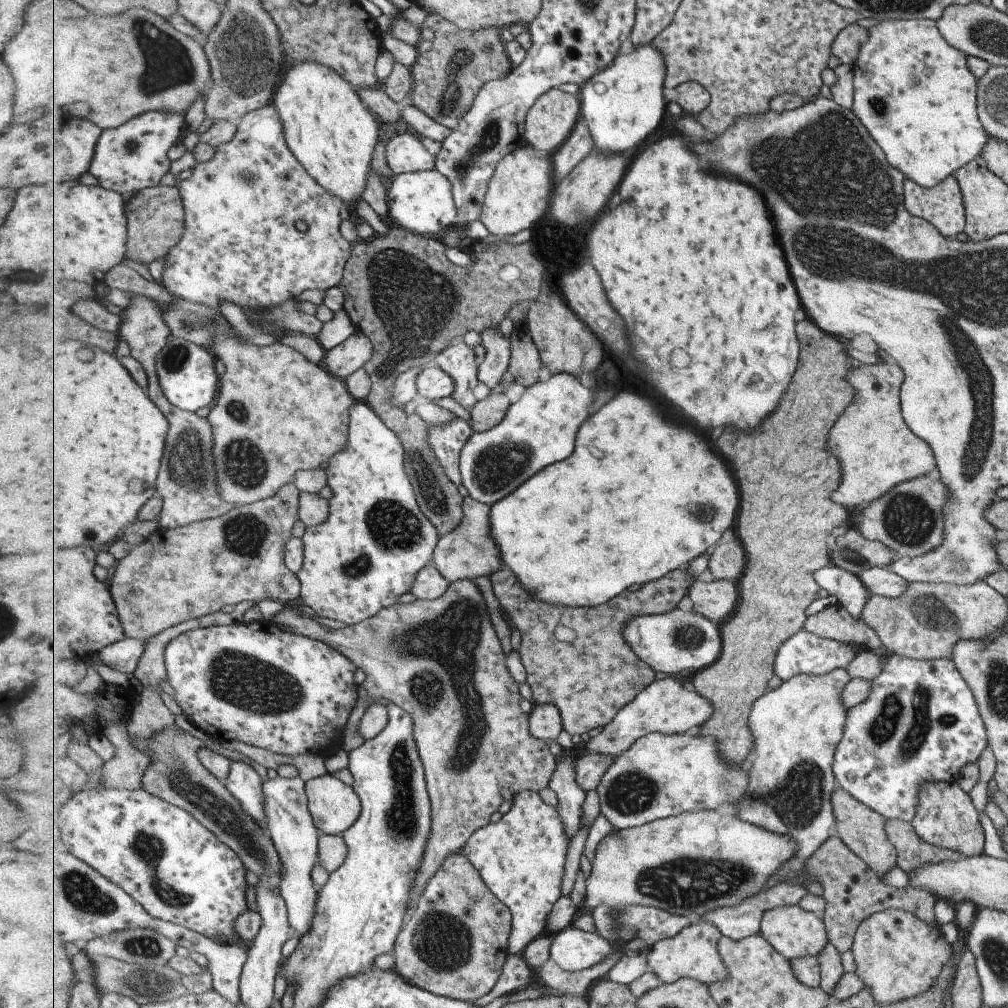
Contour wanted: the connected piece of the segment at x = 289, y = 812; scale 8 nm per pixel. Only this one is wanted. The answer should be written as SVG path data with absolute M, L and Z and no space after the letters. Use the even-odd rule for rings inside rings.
M278 775L265 782L263 789L266 795L267 818L270 819L268 832L283 862L283 874L280 874L277 886L288 906L293 936L306 937L314 929L318 906L319 886L314 881L313 870L319 864L321 831L314 823L306 782L300 776L287 779Z

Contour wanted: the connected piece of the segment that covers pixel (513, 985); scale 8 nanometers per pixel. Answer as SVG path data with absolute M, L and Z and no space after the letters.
M522 955L509 956L505 966L501 967L503 972L501 972L495 988L489 994L485 994L483 998L479 998L477 1002L473 1002L475 1006L484 1007L501 995L511 995L522 991L529 984L533 968Z

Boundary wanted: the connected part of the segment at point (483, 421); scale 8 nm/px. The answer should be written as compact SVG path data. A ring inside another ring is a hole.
M502 391L491 394L469 409L470 422L475 433L484 433L503 422L510 410L511 402Z

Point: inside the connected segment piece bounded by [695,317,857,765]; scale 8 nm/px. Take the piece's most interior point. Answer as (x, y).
(788, 458)

